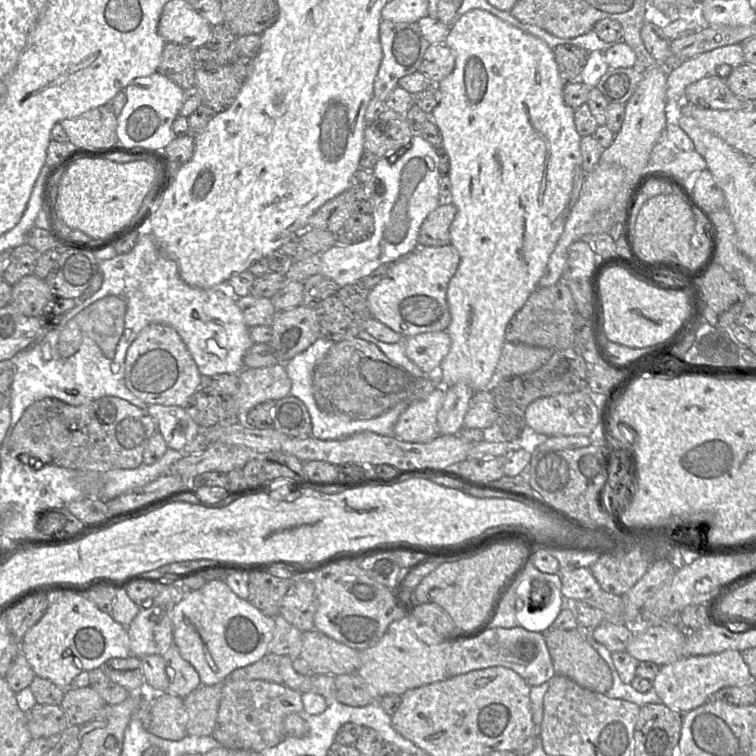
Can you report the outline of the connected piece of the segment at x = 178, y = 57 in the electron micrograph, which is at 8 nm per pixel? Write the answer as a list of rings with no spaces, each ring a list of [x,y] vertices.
[[[166,43],[157,72],[166,76],[183,90],[195,87],[196,63],[192,50],[176,43]]]

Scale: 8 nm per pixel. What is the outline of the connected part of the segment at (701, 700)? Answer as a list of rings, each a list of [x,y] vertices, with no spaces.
[[[737,650],[686,656],[659,667],[659,672],[652,681],[652,689],[666,707],[679,713],[686,713],[703,705],[711,694],[724,687],[743,685],[752,682],[753,679],[741,653]]]

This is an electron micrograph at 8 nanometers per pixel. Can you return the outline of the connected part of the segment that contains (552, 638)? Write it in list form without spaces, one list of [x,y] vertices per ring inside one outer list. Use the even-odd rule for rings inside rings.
[[[579,627],[574,629],[549,629],[544,634],[556,675],[567,676],[579,686],[599,694],[606,694],[612,686],[609,667],[585,638]]]

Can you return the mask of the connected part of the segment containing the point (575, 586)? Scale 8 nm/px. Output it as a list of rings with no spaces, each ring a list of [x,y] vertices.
[[[590,567],[577,568],[567,575],[561,575],[561,592],[567,601],[587,599],[601,590]]]

